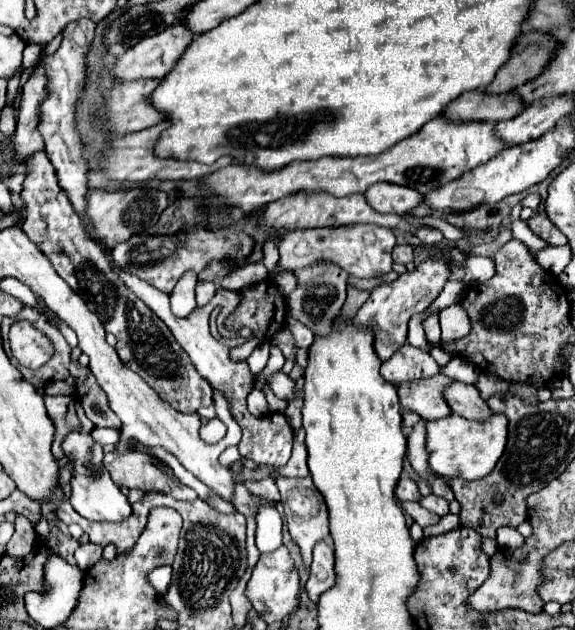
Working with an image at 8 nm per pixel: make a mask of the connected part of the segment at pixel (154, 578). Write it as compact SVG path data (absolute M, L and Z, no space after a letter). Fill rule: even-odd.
M161 566L161 568L155 568L147 574L147 580L149 584L159 592L163 594L167 588L169 588L169 582L171 582L171 566Z

